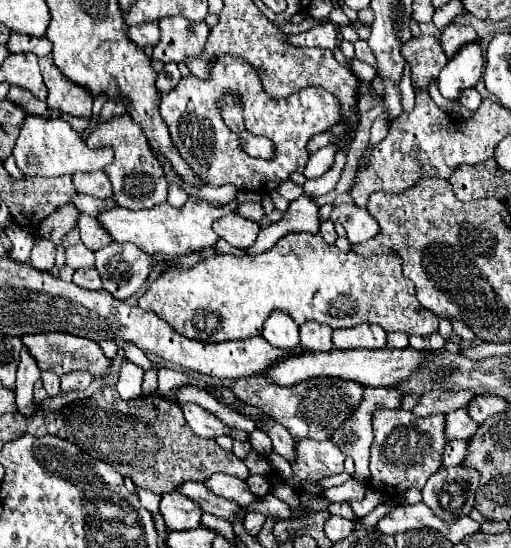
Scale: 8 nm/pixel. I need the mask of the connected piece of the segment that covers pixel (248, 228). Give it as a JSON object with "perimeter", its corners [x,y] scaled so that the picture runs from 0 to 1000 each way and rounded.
{"perimeter":[[[468,389],[440,392],[440,396],[432,396],[417,407],[417,422],[432,436],[440,436],[448,447],[468,451],[468,454],[479,454],[479,451],[495,447],[503,429],[507,429],[507,418],[511,418],[507,407],[499,407],[491,400],[479,400]]]}

